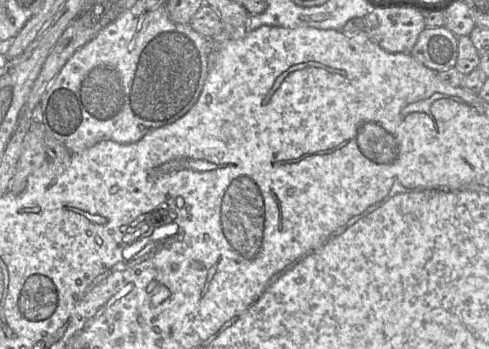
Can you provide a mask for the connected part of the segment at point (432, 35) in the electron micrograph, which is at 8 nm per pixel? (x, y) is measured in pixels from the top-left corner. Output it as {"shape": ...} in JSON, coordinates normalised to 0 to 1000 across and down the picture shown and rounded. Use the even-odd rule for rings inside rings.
{"shape":[[[910,74],[869,80],[857,100],[840,158],[890,206],[930,195],[937,106]]]}

